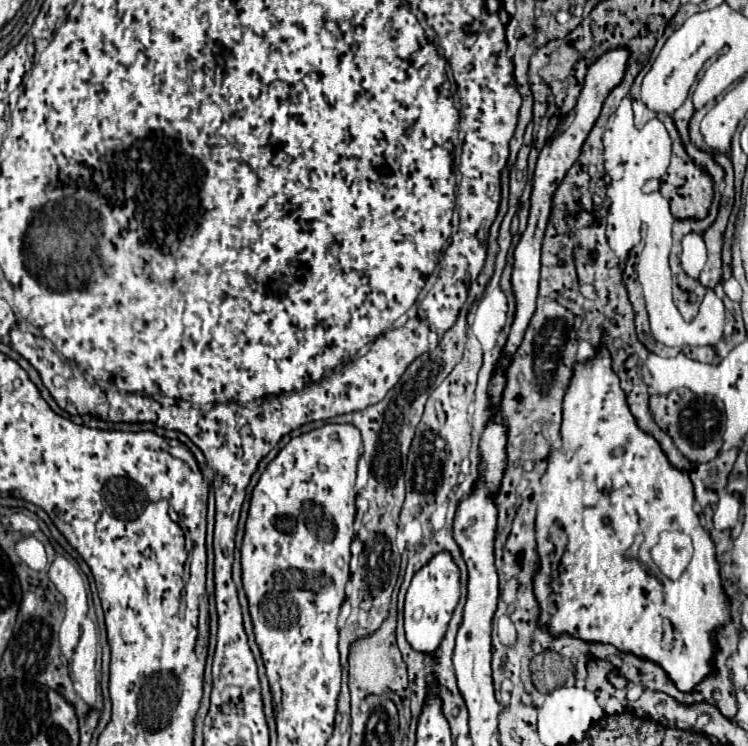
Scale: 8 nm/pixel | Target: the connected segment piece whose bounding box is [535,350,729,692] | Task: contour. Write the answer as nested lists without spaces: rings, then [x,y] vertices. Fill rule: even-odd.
[[[607,350],[595,354],[589,362],[575,364],[575,376],[563,400],[561,438],[563,452],[551,452],[549,456],[549,468],[543,476],[543,494],[535,522],[541,556],[541,568],[535,576],[535,596],[541,606],[541,624],[553,636],[567,632],[587,642],[613,644],[621,652],[647,656],[671,676],[679,690],[691,692],[695,684],[711,672],[711,658],[715,654],[713,630],[729,622],[729,602],[719,578],[715,544],[699,524],[699,516],[693,510],[691,480],[687,480],[687,474],[673,468],[657,440],[647,436],[635,424],[619,386],[619,378],[611,368]],[[555,522],[569,538],[565,554],[557,564],[557,572],[553,568],[555,546],[551,542],[551,528]],[[663,530],[679,530],[693,540],[691,562],[677,580],[653,576],[641,558],[623,558],[637,534],[659,538]],[[667,624],[671,626],[673,636],[665,636]]]

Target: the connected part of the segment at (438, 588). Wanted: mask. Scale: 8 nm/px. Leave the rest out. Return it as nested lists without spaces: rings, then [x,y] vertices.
[[[441,552],[433,556],[433,560],[415,574],[407,590],[405,634],[415,650],[435,652],[435,648],[439,646],[439,640],[443,640],[443,632],[447,630],[447,624],[457,606],[457,600],[459,600],[459,568],[451,560],[451,556],[447,556],[447,552]]]

